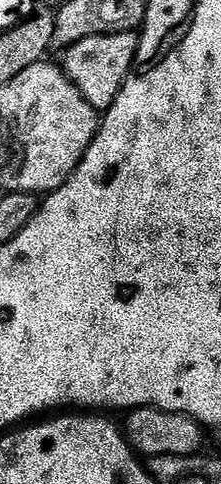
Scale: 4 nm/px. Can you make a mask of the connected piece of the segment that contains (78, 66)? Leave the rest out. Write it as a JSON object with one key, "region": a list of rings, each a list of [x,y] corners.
{"region":[[[135,32],[89,36],[66,50],[62,55],[61,69],[93,109],[105,112],[113,100],[117,100],[117,92],[121,92],[125,80],[133,73],[138,47],[139,34]]]}

